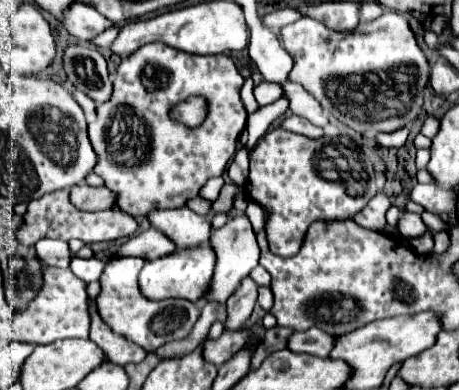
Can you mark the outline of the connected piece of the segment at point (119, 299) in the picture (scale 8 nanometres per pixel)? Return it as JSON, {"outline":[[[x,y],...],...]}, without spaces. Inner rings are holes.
{"outline":[[[117,257],[109,261],[101,273],[101,293],[97,297],[97,309],[101,319],[111,327],[113,333],[137,343],[147,353],[159,349],[169,341],[177,341],[189,335],[191,327],[199,317],[199,309],[191,301],[167,299],[167,301],[147,301],[137,289],[137,275],[143,267],[139,257]]]}

